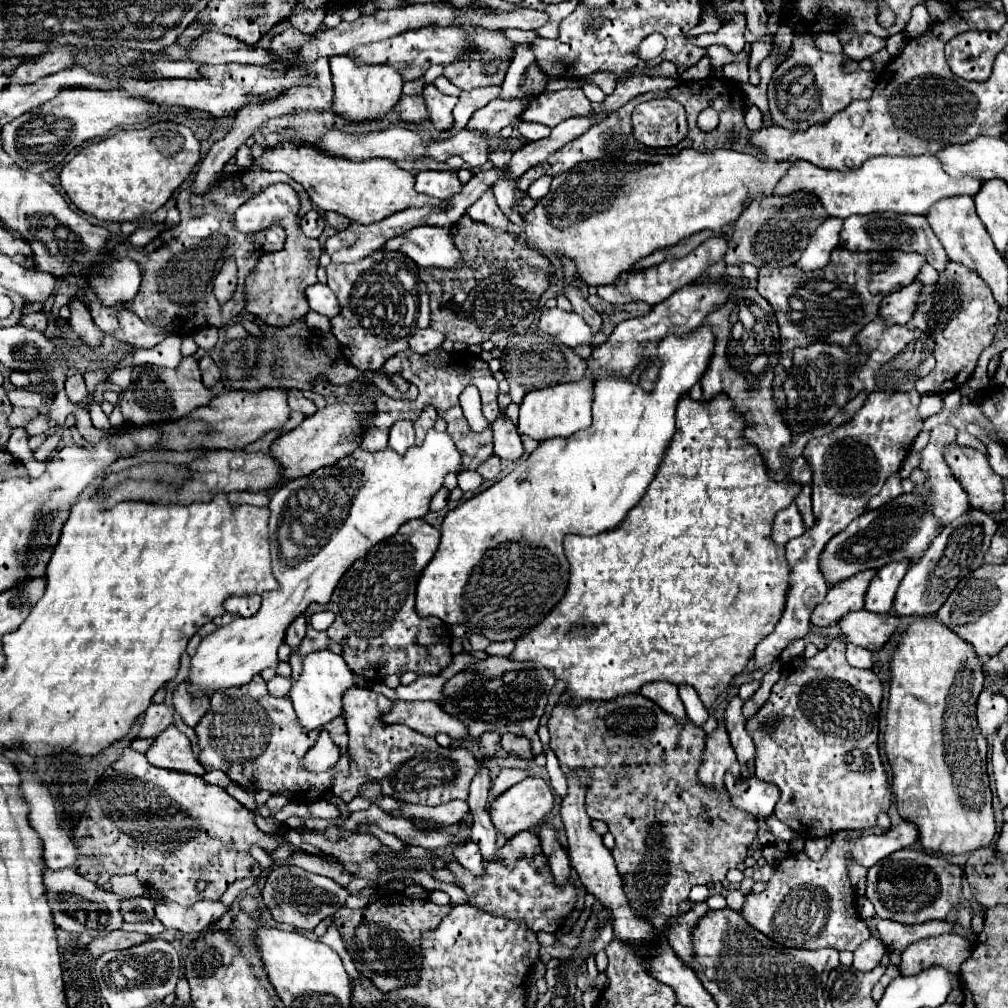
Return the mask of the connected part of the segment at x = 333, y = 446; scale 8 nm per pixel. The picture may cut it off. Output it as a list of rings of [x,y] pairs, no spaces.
[[[345,399],[345,403],[327,405],[315,415],[307,417],[299,427],[295,427],[289,433],[283,433],[277,441],[273,441],[269,455],[277,457],[281,461],[281,467],[285,469],[285,481],[309,475],[321,467],[335,465],[349,453],[353,453],[359,445],[361,435],[361,411],[363,405],[355,399]]]

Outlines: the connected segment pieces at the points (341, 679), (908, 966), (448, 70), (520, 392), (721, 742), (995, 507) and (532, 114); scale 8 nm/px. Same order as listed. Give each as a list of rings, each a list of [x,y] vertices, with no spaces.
[[[317,651],[317,653],[307,655],[307,659],[303,661],[303,673],[293,683],[291,695],[289,695],[303,729],[313,731],[313,729],[341,717],[343,715],[341,697],[345,695],[345,689],[349,689],[353,685],[357,685],[357,683],[353,679],[353,673],[347,669],[341,655],[335,655],[331,651]]]
[[[955,933],[921,939],[903,951],[901,975],[917,975],[919,971],[925,971],[933,965],[941,965],[955,975],[961,967],[961,961],[965,961],[971,951],[973,941]]]
[[[463,57],[461,61],[455,61],[453,65],[445,65],[443,75],[453,85],[457,85],[459,89],[465,89],[465,91],[475,89],[475,87],[487,87],[487,85],[503,85],[511,61],[503,61],[499,73],[493,75],[493,77],[487,77],[487,75],[481,73],[481,67],[483,67],[483,63],[489,63],[489,61],[493,61],[493,59]]]
[[[539,329],[535,333],[525,333],[513,337],[501,355],[501,365],[505,379],[509,381],[509,395],[513,403],[521,403],[523,397],[533,389],[545,389],[559,383],[579,381],[585,375],[587,361],[573,353],[571,347],[561,345],[561,341],[553,341],[553,337],[541,333]]]
[[[719,719],[717,729],[705,737],[705,753],[701,757],[697,775],[701,783],[715,789],[723,789],[725,771],[731,771],[737,777],[739,763],[733,753],[733,747],[729,745],[729,735],[725,733],[725,721]]]
[[[957,443],[945,449],[945,461],[965,493],[969,493],[969,505],[979,511],[999,513],[1003,511],[1003,479],[989,467],[987,457],[971,447]]]
[[[563,89],[555,93],[541,93],[535,99],[531,99],[531,103],[525,107],[525,113],[521,113],[519,119],[555,127],[565,119],[589,113],[591,101],[581,89]]]

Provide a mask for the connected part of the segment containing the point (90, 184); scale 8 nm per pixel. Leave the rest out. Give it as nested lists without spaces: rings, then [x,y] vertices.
[[[155,123],[141,131],[115,135],[79,151],[61,169],[61,187],[69,199],[99,221],[135,221],[163,207],[199,163],[199,141],[193,131],[177,123]]]

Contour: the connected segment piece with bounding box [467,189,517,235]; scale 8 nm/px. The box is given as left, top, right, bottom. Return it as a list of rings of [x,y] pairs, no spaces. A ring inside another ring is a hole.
[[[491,189],[475,203],[467,209],[467,215],[477,221],[477,223],[485,223],[493,229],[501,229],[505,233],[517,235],[517,229],[513,229],[513,223],[501,213],[501,209],[495,205],[495,197],[491,193]]]

